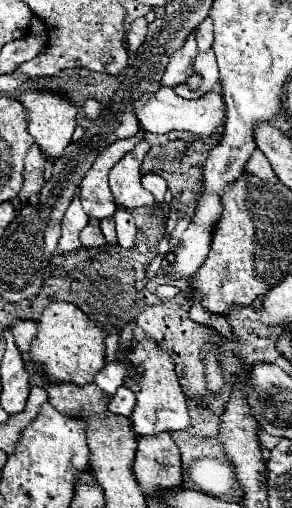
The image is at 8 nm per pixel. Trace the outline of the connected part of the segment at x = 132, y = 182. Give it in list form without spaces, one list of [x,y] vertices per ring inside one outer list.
[[[141,143],[133,151],[129,151],[111,171],[109,171],[109,187],[113,191],[115,203],[127,209],[139,205],[153,205],[155,199],[141,185],[141,163],[149,145]]]

